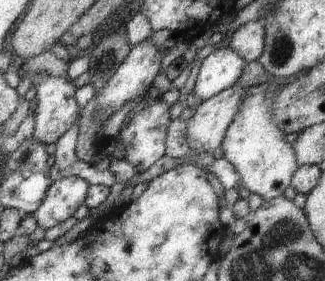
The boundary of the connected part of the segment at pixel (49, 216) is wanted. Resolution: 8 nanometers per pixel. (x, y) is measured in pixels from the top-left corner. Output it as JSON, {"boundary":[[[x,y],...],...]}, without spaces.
{"boundary":[[[70,176],[54,182],[34,214],[38,225],[47,230],[74,217],[77,209],[86,203],[90,187],[80,176]]]}

